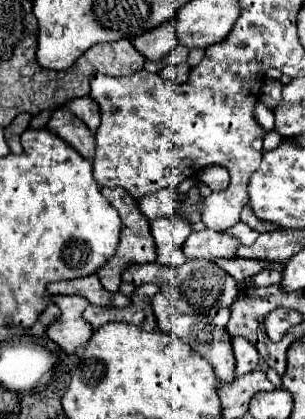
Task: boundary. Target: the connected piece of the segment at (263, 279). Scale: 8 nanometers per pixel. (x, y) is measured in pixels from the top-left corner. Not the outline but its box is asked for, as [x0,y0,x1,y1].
[247,269,282,287]

